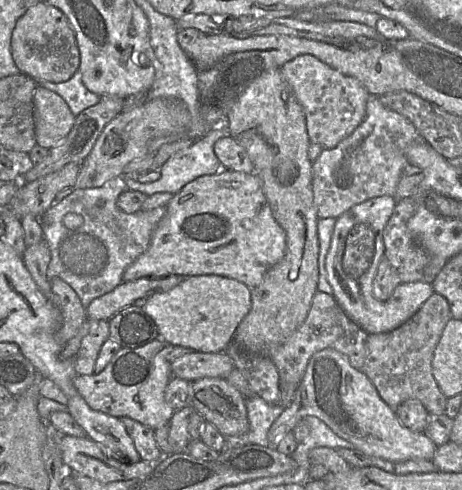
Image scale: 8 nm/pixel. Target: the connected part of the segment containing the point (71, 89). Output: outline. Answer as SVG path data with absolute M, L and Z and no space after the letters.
M77 70L73 76L61 83L48 81L39 82L38 85L60 95L67 103L74 116L79 115L83 110L96 105L101 96L89 91L82 82L82 75Z

